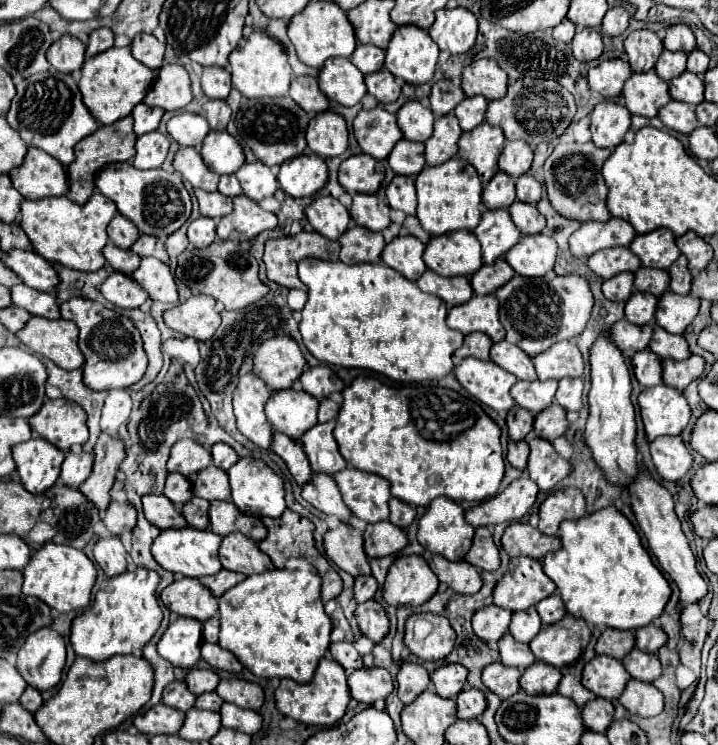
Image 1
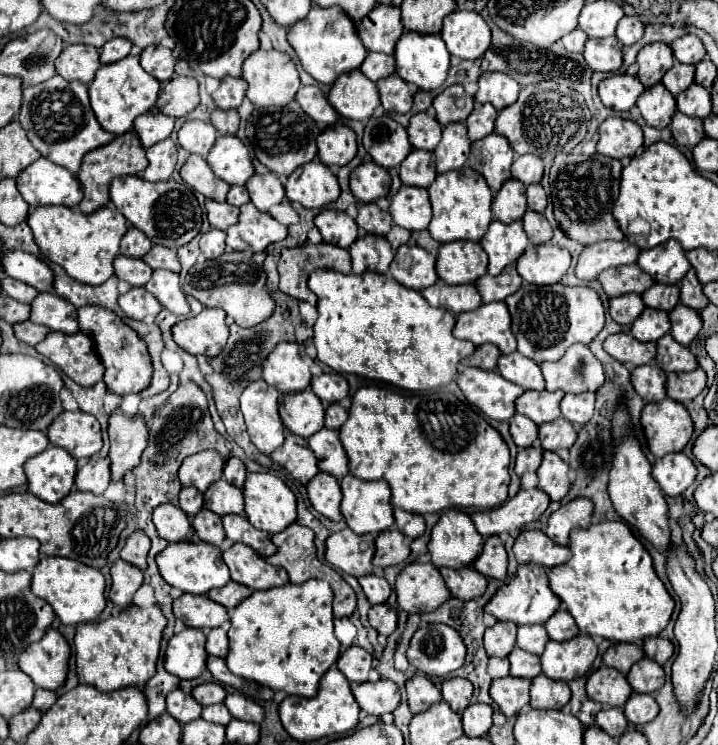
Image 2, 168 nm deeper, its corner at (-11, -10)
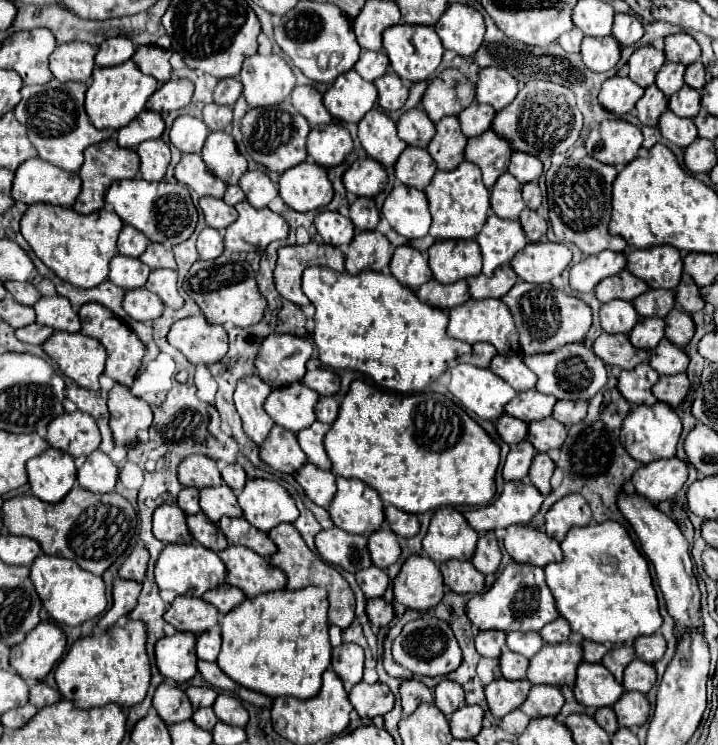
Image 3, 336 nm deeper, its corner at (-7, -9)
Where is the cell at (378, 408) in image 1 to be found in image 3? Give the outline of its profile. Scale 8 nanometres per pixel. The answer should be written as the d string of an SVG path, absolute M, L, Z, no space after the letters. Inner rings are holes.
M353 380L339 416L325 436L325 450L337 476L367 482L379 492L383 502L409 514L423 514L441 506L485 506L497 492L495 472L501 462L501 448L471 416L467 416L459 402L431 390L423 394L395 394L373 388L365 380Z

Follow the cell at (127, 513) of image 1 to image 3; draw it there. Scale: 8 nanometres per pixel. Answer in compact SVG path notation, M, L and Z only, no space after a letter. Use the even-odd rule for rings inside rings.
M135 546L131 550L131 554L127 556L127 560L123 562L123 566L119 568L119 576L125 580L137 580L141 582L147 570L147 560L149 560L149 552L145 546Z

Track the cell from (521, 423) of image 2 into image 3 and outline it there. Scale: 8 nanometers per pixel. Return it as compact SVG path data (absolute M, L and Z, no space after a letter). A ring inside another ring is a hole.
M503 414L497 420L497 432L503 442L507 444L519 444L527 438L527 424L519 418L513 418L509 414Z

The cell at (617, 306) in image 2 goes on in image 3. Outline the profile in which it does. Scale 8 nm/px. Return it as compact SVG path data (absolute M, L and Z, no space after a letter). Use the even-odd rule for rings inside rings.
M611 300L601 306L599 318L601 318L601 328L607 334L619 334L619 332L629 334L635 322L639 320L639 314L629 300Z

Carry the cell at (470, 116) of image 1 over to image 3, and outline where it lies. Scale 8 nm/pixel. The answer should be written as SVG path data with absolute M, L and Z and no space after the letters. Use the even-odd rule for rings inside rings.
M473 102L471 106L467 106L467 110L463 110L463 112L459 114L459 122L461 122L463 134L465 134L467 138L483 134L485 130L491 128L493 116L495 116L493 106Z

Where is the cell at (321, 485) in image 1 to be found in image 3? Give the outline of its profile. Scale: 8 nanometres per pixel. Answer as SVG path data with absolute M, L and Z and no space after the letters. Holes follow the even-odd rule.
M307 462L295 472L295 480L305 490L307 498L317 506L327 506L335 496L335 474Z

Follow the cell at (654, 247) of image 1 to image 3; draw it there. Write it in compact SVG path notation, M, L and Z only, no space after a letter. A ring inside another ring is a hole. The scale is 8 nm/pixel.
M653 246L651 250L627 252L627 270L649 284L649 288L671 288L679 284L683 272L681 252L673 246Z

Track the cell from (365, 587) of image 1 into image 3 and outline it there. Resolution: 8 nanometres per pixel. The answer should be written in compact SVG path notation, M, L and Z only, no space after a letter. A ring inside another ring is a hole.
M369 566L369 568L365 568L365 570L359 570L359 572L355 574L355 578L357 578L357 584L359 584L359 588L363 590L363 594L365 594L367 600L383 596L383 594L385 594L385 588L387 588L387 584L389 584L385 570L381 570L381 568L377 568L377 566Z

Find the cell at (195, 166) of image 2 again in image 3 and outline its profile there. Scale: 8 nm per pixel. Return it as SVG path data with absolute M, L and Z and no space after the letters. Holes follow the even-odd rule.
M183 154L181 162L175 166L177 182L193 188L199 196L223 198L227 184L219 180L211 170L207 170L203 158L199 154Z

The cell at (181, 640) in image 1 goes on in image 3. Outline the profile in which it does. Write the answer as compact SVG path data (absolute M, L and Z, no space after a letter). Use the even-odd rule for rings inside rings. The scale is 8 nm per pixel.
M175 632L155 644L155 664L165 678L173 678L177 684L191 680L197 674L195 634Z

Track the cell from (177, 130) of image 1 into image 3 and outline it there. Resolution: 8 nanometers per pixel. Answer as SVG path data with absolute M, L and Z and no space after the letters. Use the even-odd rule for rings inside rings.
M179 116L171 128L171 144L181 152L201 154L207 134L209 130L203 120L195 116Z

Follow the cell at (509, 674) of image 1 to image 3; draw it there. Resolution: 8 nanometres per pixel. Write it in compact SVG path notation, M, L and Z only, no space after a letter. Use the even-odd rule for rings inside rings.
M495 678L485 686L485 696L489 710L495 718L503 718L509 712L517 710L527 694L531 684L527 680L507 680L507 678Z

